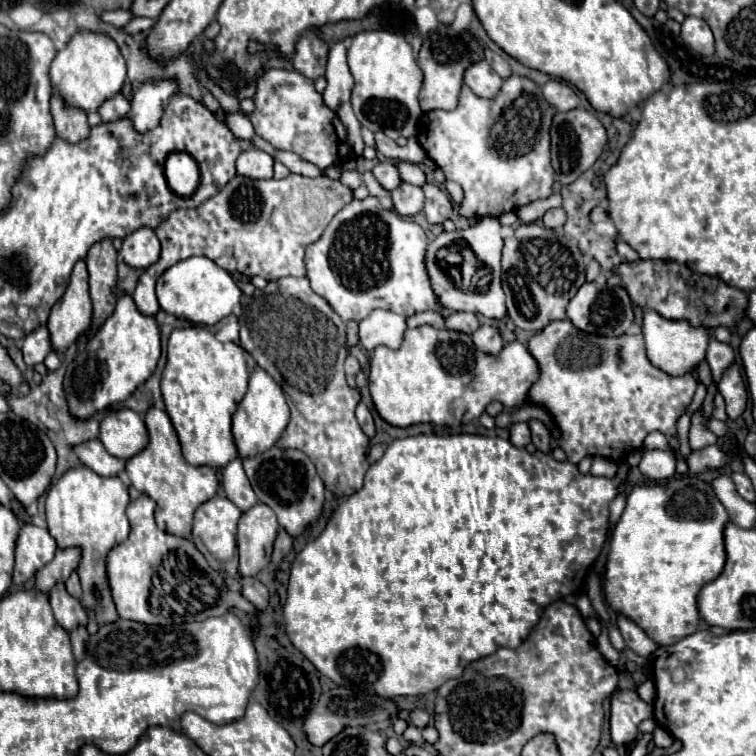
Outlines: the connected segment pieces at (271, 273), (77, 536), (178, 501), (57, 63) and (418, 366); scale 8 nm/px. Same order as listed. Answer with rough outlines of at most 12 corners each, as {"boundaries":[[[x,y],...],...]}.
{"boundaries":[[[236,175],[156,229],[160,261],[132,299],[192,255],[266,281],[304,277],[304,251],[348,205],[320,175]],[[68,469],[46,499],[58,549],[78,547],[82,607],[118,621],[106,557],[130,533],[118,477]],[[144,415],[150,443],[126,461],[156,501],[156,525],[190,539],[194,511],[218,491],[212,467],[180,453],[170,417]],[[80,31],[50,65],[52,89],[84,113],[120,93],[126,63]],[[406,329],[370,355],[370,395],[394,427],[460,425],[490,401],[524,407],[540,367],[470,335]]]}

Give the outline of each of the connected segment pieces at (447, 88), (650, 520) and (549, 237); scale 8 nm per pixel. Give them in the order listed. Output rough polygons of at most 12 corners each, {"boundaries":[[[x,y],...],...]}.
{"boundaries":[[[438,25],[424,39],[420,107],[454,109],[464,71],[484,59],[468,31]],[[698,477],[634,487],[612,609],[658,645],[698,631],[728,513]],[[534,223],[504,239],[516,327],[566,319],[584,285],[576,239]]]}

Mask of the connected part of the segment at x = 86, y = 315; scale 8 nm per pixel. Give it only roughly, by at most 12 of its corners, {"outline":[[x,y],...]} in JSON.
{"outline":[[74,265],[50,311],[52,349],[64,353],[90,329],[88,269]]}

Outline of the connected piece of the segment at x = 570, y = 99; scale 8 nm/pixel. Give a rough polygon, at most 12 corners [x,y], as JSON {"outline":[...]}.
{"outline":[[548,81],[544,99],[556,111],[578,107],[578,95],[564,81]]}

